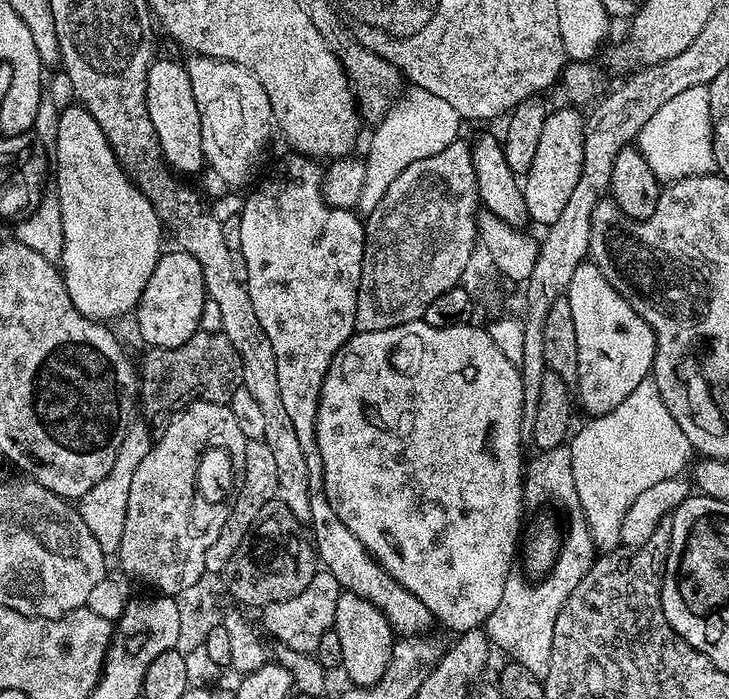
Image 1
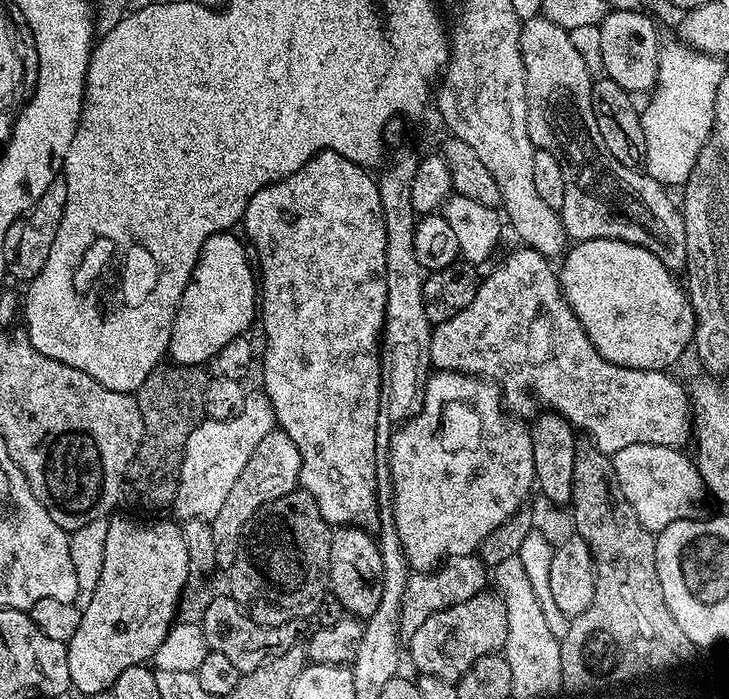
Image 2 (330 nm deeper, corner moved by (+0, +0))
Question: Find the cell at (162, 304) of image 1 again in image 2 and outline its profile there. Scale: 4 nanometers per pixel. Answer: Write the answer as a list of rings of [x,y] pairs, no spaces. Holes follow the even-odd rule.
[[[229,230],[206,238],[174,318],[168,347],[171,363],[207,365],[230,338],[245,335],[257,319],[258,276],[245,241],[236,234]]]

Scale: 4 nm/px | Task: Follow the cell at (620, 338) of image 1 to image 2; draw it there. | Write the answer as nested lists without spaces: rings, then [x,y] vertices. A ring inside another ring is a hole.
[[[598,238],[597,240],[582,240],[573,243],[571,247],[565,251],[562,257],[562,263],[559,265],[558,275],[560,278],[560,290],[564,293],[566,302],[570,306],[570,310],[574,310],[574,314],[582,322],[582,330],[586,330],[586,334],[590,338],[590,342],[594,342],[594,350],[598,350],[598,354],[602,354],[602,358],[606,362],[614,362],[618,366],[626,366],[634,370],[658,370],[663,372],[671,369],[671,364],[676,364],[684,356],[684,351],[689,351],[690,345],[693,343],[696,334],[696,312],[692,309],[692,301],[688,298],[688,293],[682,287],[677,277],[661,262],[650,250],[646,250],[637,244],[630,242],[622,242],[621,240],[611,240],[610,238]]]

